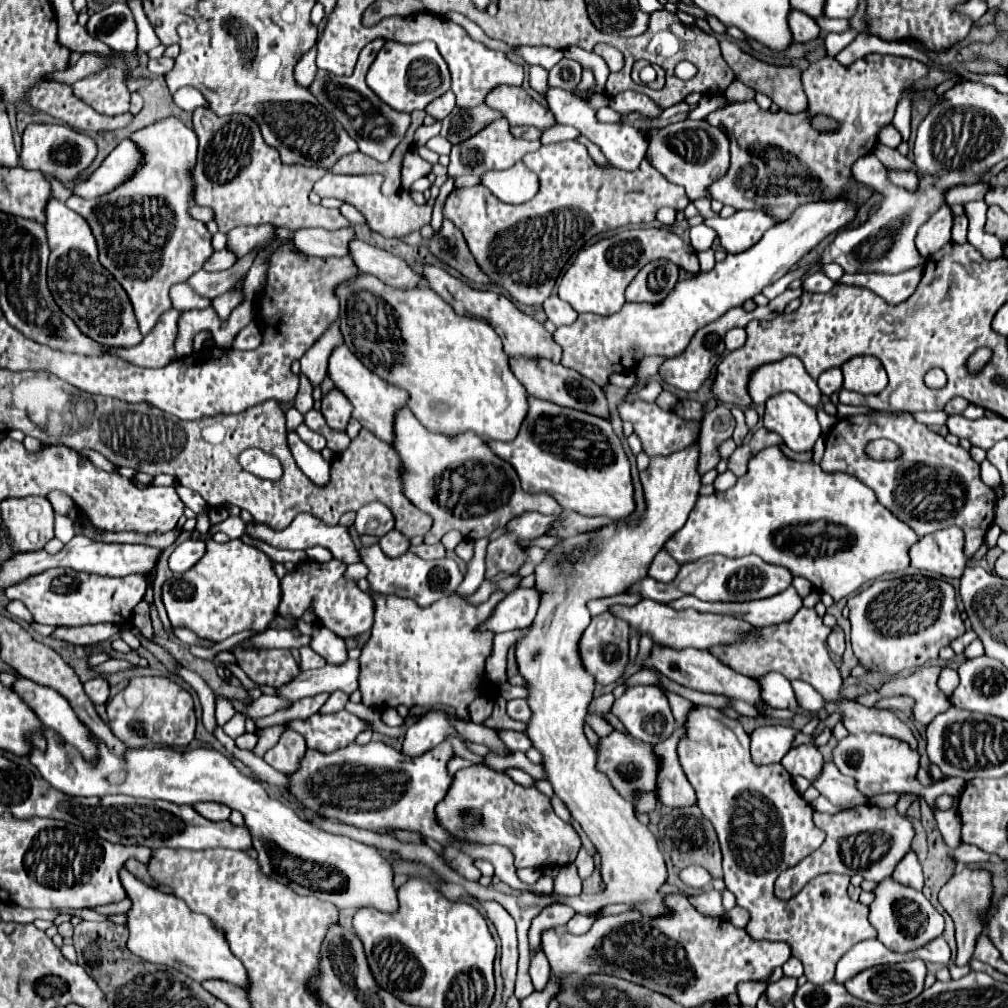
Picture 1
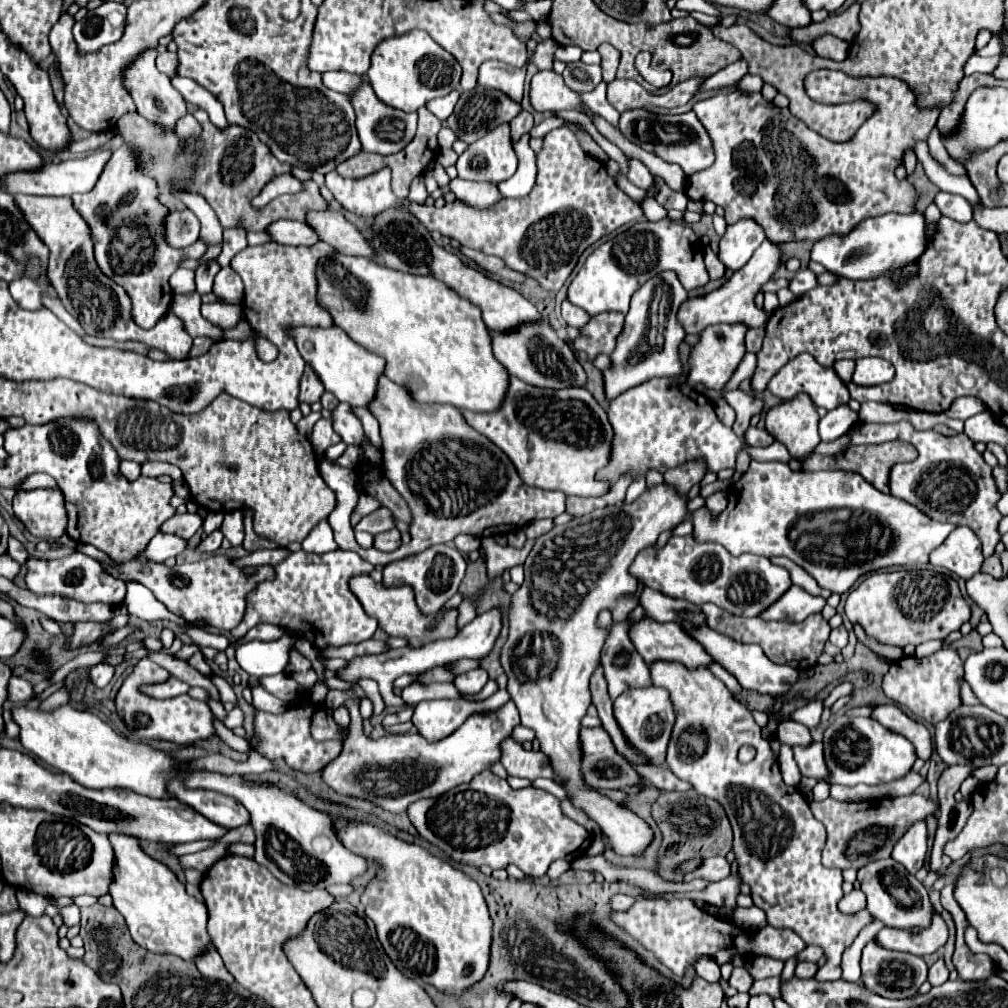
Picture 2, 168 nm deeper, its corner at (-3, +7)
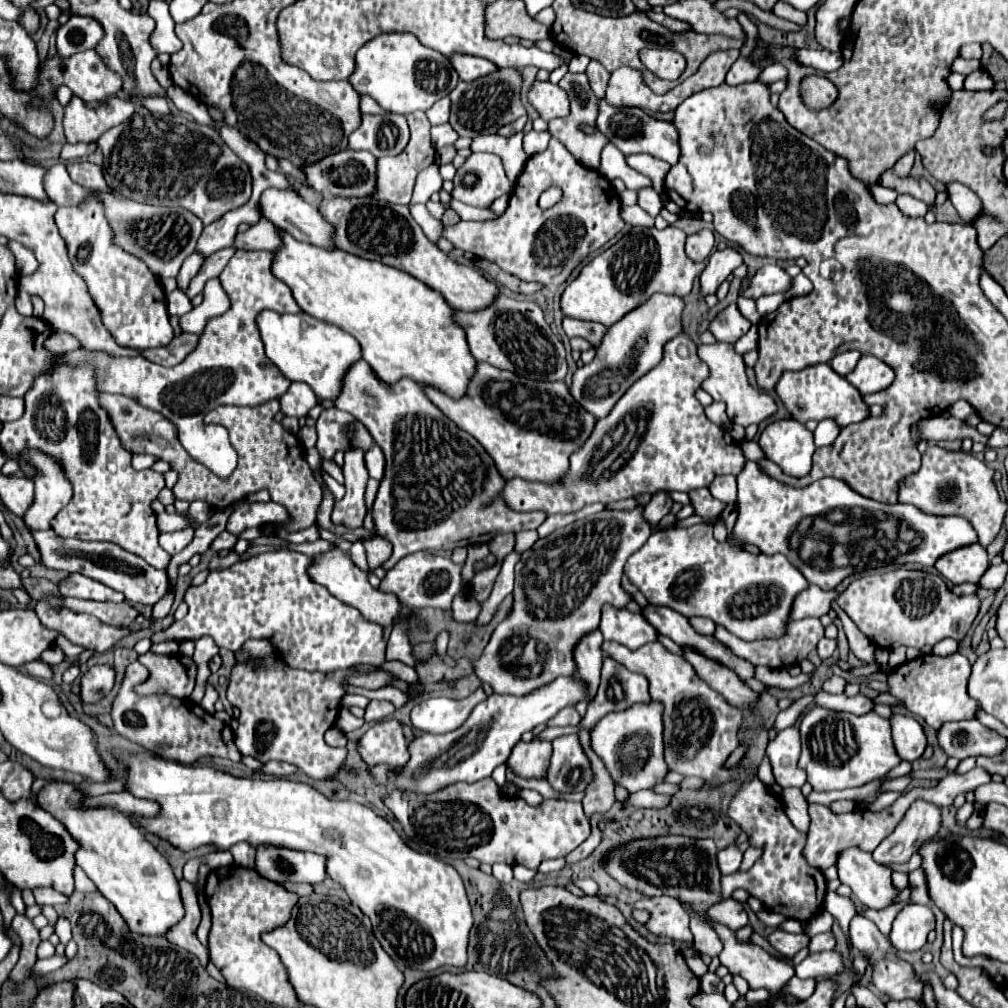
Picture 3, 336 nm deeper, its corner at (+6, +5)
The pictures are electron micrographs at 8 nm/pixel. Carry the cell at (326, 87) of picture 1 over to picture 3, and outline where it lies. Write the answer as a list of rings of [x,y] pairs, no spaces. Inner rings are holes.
[[[361,114],[361,126],[349,136],[349,148],[367,150],[375,158],[397,156],[407,142],[409,128],[401,114]]]

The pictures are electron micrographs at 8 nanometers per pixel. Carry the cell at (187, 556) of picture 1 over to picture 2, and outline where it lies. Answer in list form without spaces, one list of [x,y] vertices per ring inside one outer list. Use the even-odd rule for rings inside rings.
[[[214,530],[212,534],[208,534],[208,536],[200,542],[198,550],[204,550],[204,552],[216,552],[216,550],[220,548],[222,540],[224,540],[224,534],[222,534],[220,530]]]

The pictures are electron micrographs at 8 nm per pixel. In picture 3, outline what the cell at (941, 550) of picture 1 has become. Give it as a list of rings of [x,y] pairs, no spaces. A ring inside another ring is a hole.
[[[979,544],[963,546],[961,550],[943,554],[935,562],[935,568],[953,584],[963,584],[963,582],[977,584],[987,566],[989,566],[987,552]]]

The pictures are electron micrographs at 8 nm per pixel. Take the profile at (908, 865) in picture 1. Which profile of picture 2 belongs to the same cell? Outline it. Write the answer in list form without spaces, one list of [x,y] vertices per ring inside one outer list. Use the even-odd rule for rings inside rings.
[[[918,820],[910,826],[910,830],[894,844],[892,850],[892,858],[896,862],[900,862],[910,874],[916,874],[922,864],[924,864],[924,856],[928,852],[928,830],[926,830],[926,822]]]

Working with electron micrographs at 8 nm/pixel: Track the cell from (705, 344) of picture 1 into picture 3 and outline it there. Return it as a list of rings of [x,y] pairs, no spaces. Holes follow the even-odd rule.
[[[725,342],[701,344],[697,352],[699,352],[699,358],[709,366],[709,378],[705,378],[703,390],[707,390],[713,396],[713,400],[727,404],[727,416],[733,424],[741,424],[741,426],[759,424],[761,420],[775,414],[777,410],[775,400],[767,392],[749,386],[743,358],[733,350],[733,344],[725,344]]]

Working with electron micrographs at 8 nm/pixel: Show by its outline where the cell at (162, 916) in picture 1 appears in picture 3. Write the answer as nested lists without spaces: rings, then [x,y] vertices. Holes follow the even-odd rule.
[[[53,782],[39,792],[37,804],[63,822],[69,834],[81,844],[75,856],[77,866],[83,868],[83,872],[95,882],[97,890],[117,908],[129,930],[145,936],[165,936],[173,924],[181,922],[185,916],[179,882],[169,862],[149,840],[145,840],[143,832],[125,814],[109,808],[77,810],[81,796],[83,794],[71,784]]]

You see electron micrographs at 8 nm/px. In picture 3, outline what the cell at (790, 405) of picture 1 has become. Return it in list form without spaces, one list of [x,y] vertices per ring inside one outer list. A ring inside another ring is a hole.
[[[795,418],[775,420],[759,434],[759,446],[769,460],[781,466],[789,476],[805,476],[811,470],[811,456],[815,452],[813,432]]]

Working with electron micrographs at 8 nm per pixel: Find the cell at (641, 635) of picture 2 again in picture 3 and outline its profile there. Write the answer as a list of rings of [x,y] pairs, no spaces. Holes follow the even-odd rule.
[[[605,606],[601,614],[601,626],[605,640],[627,646],[629,650],[637,650],[647,642],[657,642],[659,632],[645,620],[645,616],[633,614],[629,610],[615,610],[613,606]]]

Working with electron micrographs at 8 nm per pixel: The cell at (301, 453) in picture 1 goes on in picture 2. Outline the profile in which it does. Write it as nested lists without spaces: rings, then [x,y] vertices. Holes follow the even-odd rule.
[[[380,376],[376,396],[368,404],[368,410],[380,422],[384,476],[398,488],[398,494],[406,500],[412,512],[412,540],[390,554],[358,546],[350,517],[359,499],[359,478],[351,468],[320,460],[320,475],[338,500],[328,522],[334,530],[334,540],[342,550],[352,550],[374,566],[386,566],[404,556],[424,552],[434,544],[448,544],[458,534],[476,538],[500,536],[524,528],[532,520],[556,518],[564,512],[566,496],[562,492],[526,486],[510,458],[486,436],[470,428],[458,408],[452,408],[450,404],[422,404],[402,386]]]

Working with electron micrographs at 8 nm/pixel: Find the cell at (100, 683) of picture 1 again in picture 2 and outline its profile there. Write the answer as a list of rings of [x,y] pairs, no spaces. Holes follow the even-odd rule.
[[[98,664],[98,666],[92,666],[90,668],[90,680],[96,688],[104,688],[108,686],[108,682],[112,680],[114,676],[114,666],[108,666],[108,664]]]

